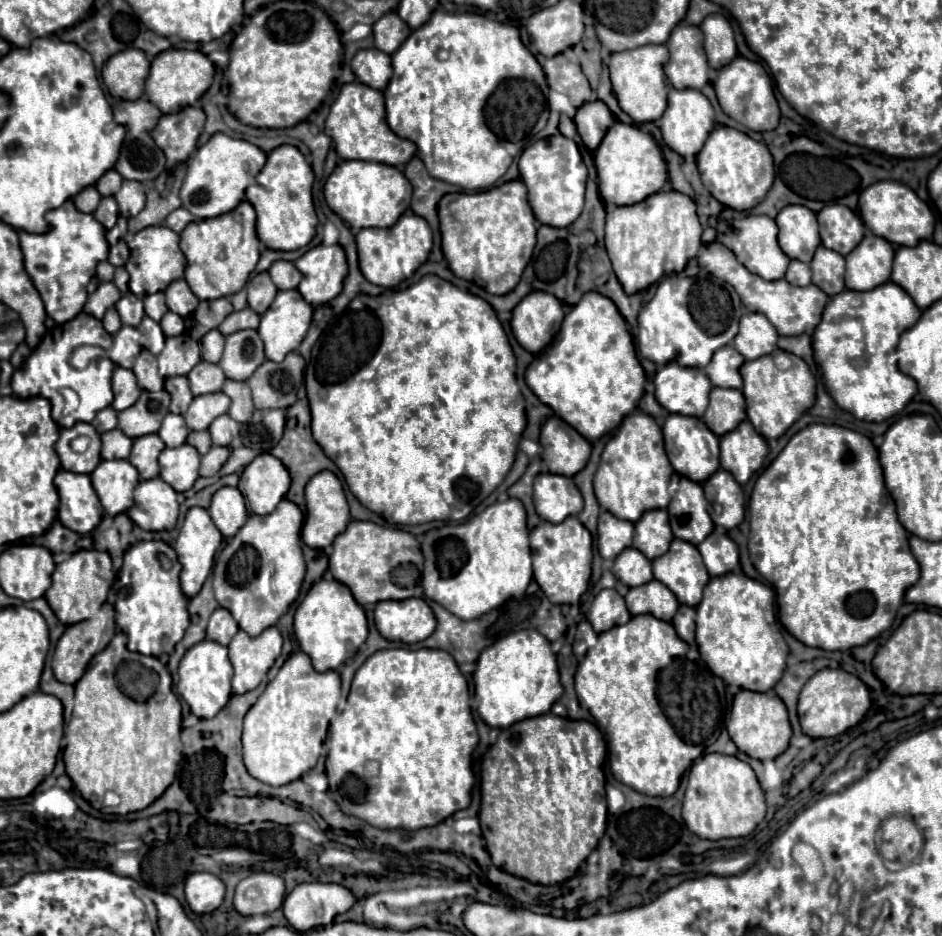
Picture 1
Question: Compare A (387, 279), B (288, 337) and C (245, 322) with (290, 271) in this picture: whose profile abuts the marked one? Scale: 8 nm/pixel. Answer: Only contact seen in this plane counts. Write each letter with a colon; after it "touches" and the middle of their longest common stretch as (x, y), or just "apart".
A: apart
B: touches (287, 289)
C: apart

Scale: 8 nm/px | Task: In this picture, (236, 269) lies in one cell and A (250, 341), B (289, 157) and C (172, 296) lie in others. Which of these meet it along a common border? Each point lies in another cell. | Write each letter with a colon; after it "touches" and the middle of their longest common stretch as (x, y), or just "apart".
A: apart
B: touches (255, 221)
C: touches (191, 289)

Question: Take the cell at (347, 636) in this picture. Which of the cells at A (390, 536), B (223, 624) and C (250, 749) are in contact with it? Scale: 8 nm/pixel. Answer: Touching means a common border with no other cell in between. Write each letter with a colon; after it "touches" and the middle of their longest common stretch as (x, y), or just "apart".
A: touches (349, 590)
B: apart
C: touches (311, 662)

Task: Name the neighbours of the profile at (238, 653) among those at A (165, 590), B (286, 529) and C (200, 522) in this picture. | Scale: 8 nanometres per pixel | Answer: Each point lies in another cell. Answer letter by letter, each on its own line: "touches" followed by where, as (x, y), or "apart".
A: apart
B: touches (259, 633)
C: apart

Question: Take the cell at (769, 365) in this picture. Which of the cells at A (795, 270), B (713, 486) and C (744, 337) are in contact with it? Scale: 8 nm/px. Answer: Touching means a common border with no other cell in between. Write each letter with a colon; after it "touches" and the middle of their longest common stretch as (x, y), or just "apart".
A: apart
B: apart
C: touches (759, 357)

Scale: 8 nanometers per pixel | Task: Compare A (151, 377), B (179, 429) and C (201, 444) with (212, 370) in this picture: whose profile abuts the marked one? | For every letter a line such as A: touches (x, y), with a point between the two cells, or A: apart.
A: apart
B: apart
C: apart

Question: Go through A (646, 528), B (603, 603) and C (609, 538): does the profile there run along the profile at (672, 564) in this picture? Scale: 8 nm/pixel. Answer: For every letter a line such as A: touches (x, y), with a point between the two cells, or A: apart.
A: touches (664, 552)
B: apart
C: apart

